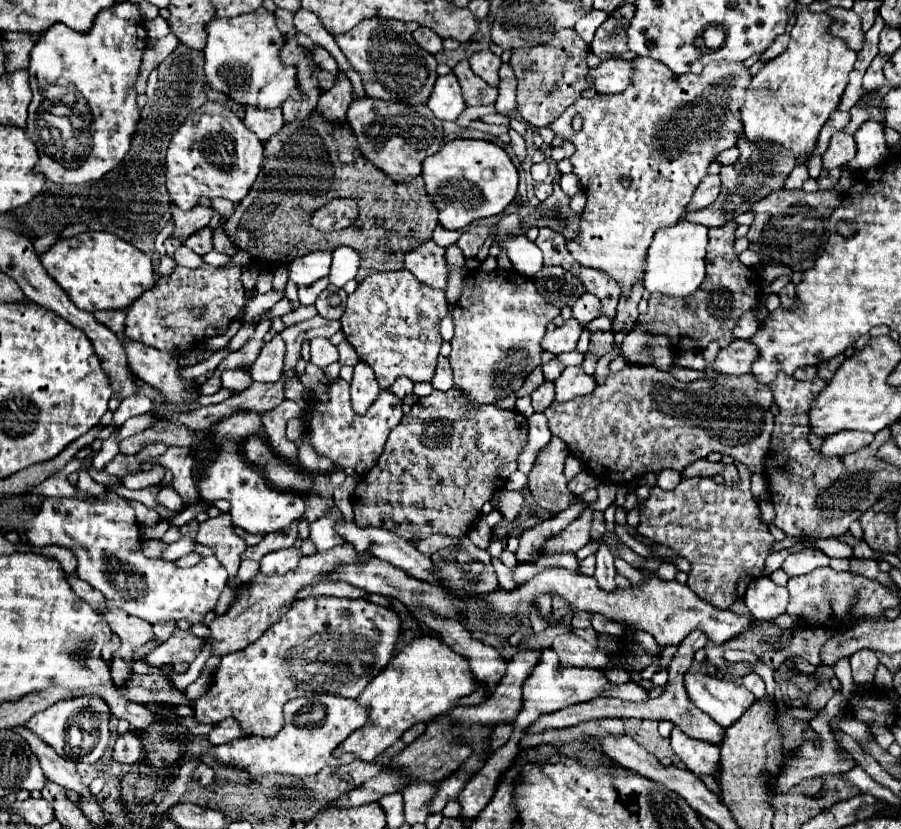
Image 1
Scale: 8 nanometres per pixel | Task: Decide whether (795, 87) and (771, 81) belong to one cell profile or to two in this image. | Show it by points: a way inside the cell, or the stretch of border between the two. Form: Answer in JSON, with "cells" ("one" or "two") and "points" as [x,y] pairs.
{"cells":"one","points":[[785,69]]}

